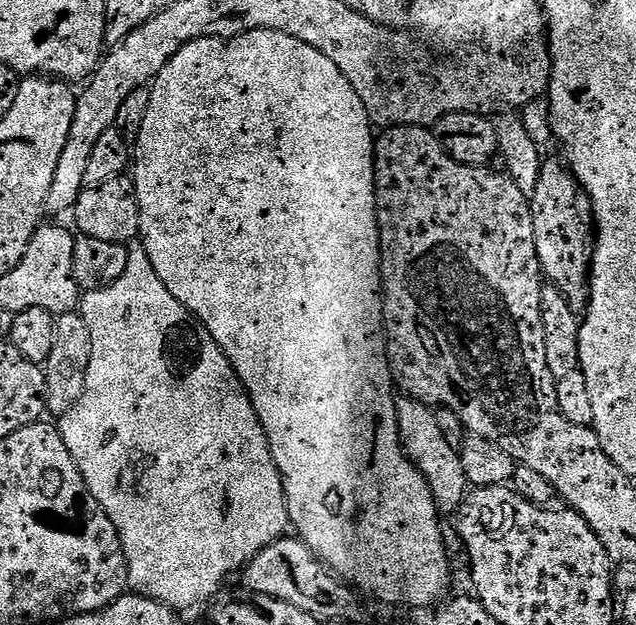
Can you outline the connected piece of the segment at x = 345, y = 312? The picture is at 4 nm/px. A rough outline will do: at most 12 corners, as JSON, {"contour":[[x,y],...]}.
{"contour":[[274,30],[179,48],[139,242],[290,527],[446,597],[383,333],[375,127]]}

